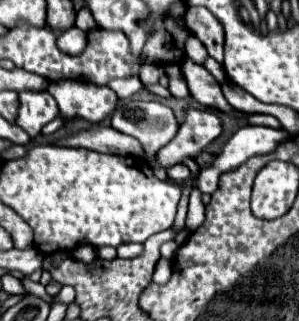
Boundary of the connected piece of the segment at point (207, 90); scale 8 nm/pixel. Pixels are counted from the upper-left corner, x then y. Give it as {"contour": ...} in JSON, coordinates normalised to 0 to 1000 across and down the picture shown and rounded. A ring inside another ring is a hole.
{"contour":[[[615,178],[602,190],[602,215],[615,227],[615,246],[629,259],[629,277],[635,277],[635,296],[682,333],[722,333],[736,346],[756,346],[756,352],[783,352],[803,364],[803,352],[789,352],[769,321],[749,308],[742,296],[742,277],[736,277],[736,259],[709,240],[709,227],[682,209],[682,202],[662,202],[649,196],[642,184]]]}

